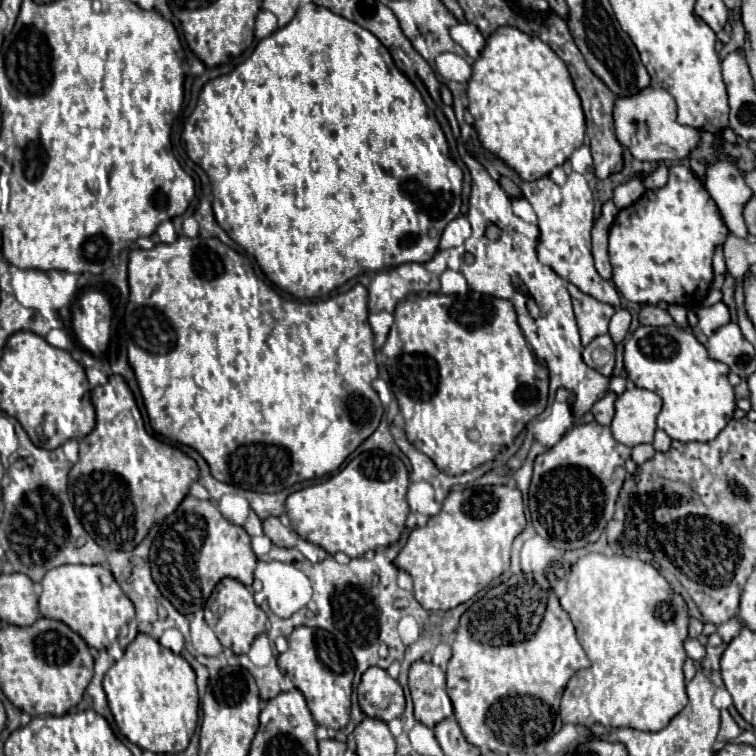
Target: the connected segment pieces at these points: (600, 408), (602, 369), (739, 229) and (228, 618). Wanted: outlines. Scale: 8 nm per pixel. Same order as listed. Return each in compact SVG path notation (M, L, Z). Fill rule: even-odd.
M607 390L605 396L599 398L599 400L593 404L591 412L593 412L593 416L595 416L595 420L597 420L599 424L603 424L603 426L609 426L609 424L611 424L613 414L615 414L615 398L617 398L617 394L611 392L611 390Z
M609 334L597 336L589 346L583 348L583 362L597 370L603 376L611 376L613 366L615 366L615 342L611 340Z
M715 162L707 170L705 188L719 206L729 230L741 238L747 236L747 228L743 222L743 206L753 196L747 188L741 172L733 162Z
M223 578L211 592L203 610L205 610L205 622L213 628L219 642L225 648L233 648L235 654L247 654L251 642L265 632L267 624L265 612L253 602L253 594L249 592L249 588L235 578Z

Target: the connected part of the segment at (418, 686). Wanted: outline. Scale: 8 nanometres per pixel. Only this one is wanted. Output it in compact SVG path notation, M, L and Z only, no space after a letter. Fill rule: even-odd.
M427 660L413 662L409 669L409 690L415 718L433 728L437 722L453 716L453 706L445 690L445 672Z

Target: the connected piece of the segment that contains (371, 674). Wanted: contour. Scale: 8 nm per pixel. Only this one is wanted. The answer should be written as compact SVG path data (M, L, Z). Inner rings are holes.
M369 668L363 674L361 684L357 686L357 694L361 710L367 716L379 718L383 722L399 718L405 710L405 696L401 684L393 680L383 668Z

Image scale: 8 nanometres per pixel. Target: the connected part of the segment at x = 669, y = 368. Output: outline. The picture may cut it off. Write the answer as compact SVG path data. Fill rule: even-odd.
M677 324L671 326L639 326L625 342L627 376L645 390L659 392L663 410L657 416L657 426L673 440L681 442L711 442L733 418L737 408L735 390L729 384L729 366L709 360L705 346L691 330Z

